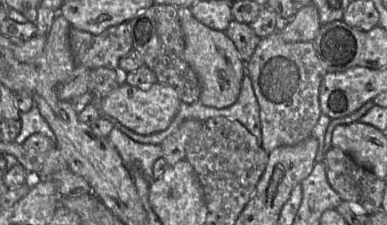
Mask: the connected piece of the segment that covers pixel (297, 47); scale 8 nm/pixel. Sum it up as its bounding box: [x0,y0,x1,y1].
[245,31,327,153]

